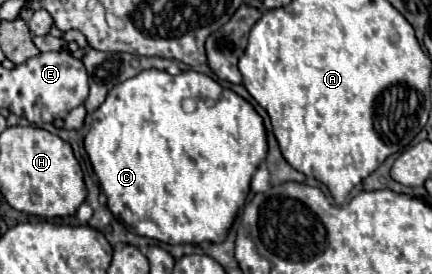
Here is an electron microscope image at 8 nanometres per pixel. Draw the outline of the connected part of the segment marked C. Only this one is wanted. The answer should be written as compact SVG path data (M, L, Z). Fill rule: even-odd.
M150 69L150 71L140 71L136 77L126 79L118 85L114 85L108 95L106 101L96 109L94 113L94 121L92 127L88 131L88 135L84 137L84 147L86 153L90 157L92 169L100 181L100 189L106 195L106 203L108 209L112 211L112 215L116 219L120 219L126 227L130 227L134 233L150 237L150 239L158 239L162 243L170 243L170 245L178 245L178 243L192 243L198 245L202 241L212 241L212 243L222 243L228 235L228 229L232 227L236 216L245 205L248 193L250 193L250 179L254 175L254 171L258 169L258 165L266 159L266 151L268 151L268 137L266 137L266 127L262 117L256 113L256 109L242 99L240 95L236 95L232 89L222 87L218 81L214 81L212 77L204 75L196 71L184 71L176 77L172 77L168 71L160 71L160 69ZM192 97L196 101L196 109L194 111L186 111L182 107L184 99Z

